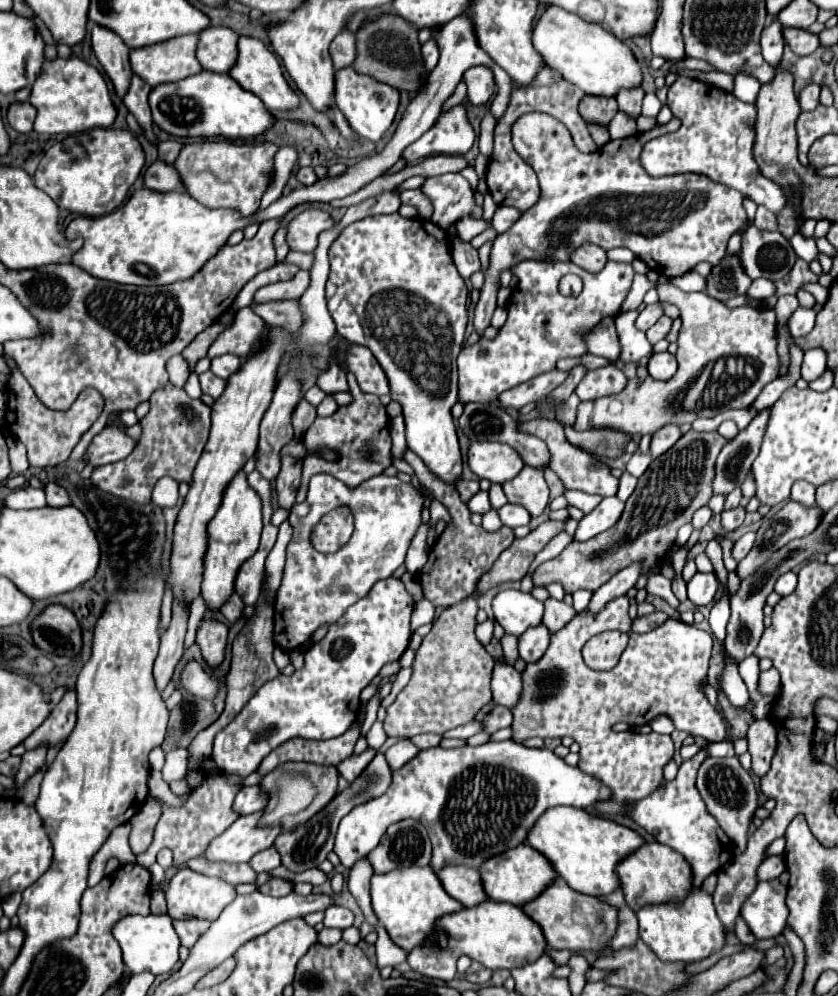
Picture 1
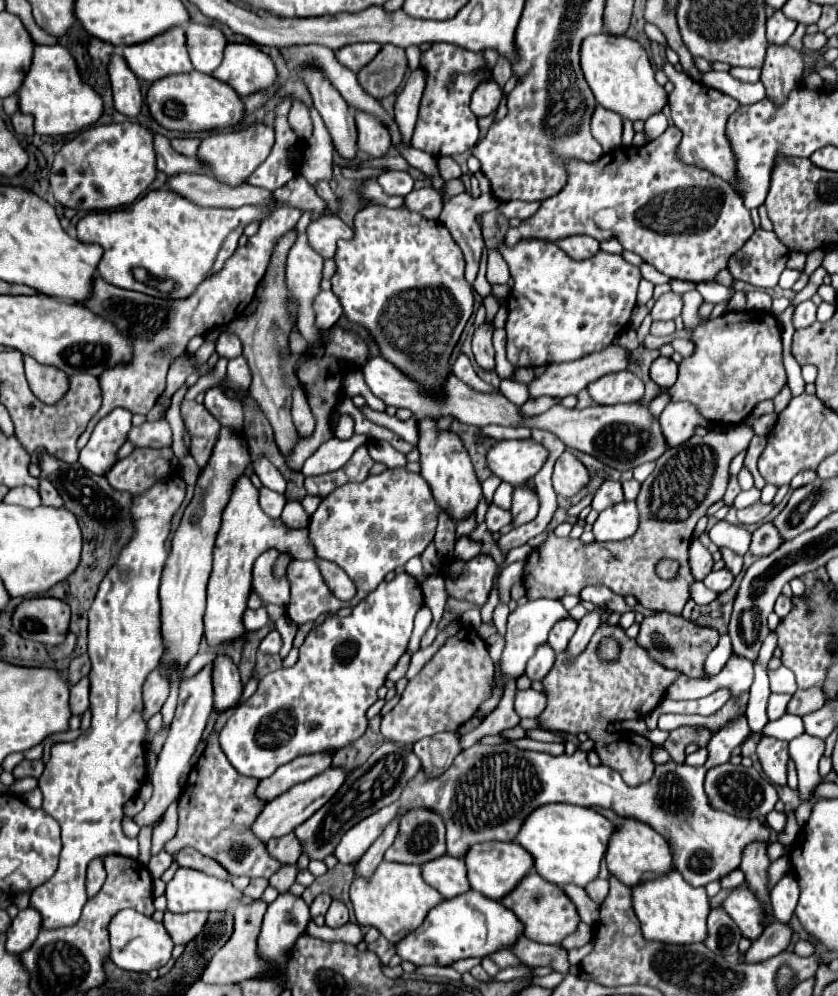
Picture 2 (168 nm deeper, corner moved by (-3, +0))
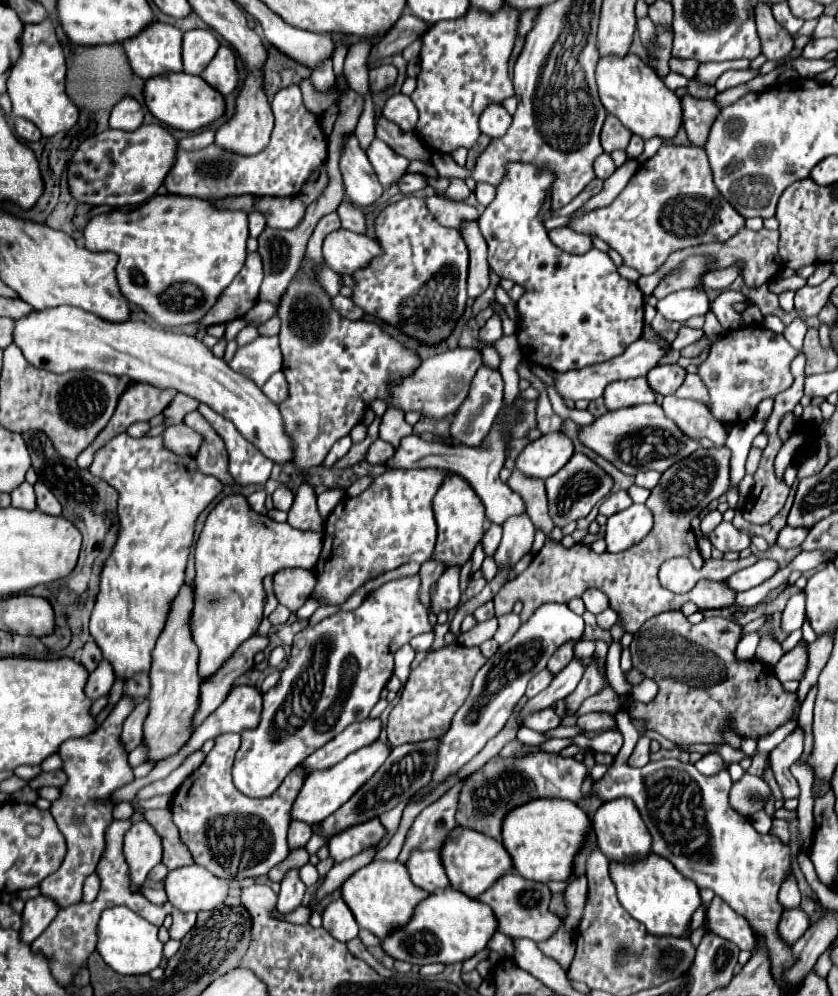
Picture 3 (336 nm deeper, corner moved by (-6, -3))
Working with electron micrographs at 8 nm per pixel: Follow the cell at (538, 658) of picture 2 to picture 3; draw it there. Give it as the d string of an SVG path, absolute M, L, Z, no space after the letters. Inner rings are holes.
M544 669L544 671L540 671L536 677L532 677L532 681L528 683L528 689L526 689L526 697L530 699L530 697L534 697L536 693L540 693L542 689L546 689L548 685L550 685L550 681L552 681L552 675L548 675L548 669Z

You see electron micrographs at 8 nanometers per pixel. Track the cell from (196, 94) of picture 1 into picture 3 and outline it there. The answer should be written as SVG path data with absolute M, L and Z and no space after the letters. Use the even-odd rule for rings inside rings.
M166 73L150 77L144 85L144 103L160 123L182 131L204 129L224 115L224 97L216 93L216 89L212 89L202 77L186 73Z

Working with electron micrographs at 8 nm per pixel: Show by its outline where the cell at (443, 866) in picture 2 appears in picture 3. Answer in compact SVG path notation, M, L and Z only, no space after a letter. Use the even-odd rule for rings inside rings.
M412 849L410 857L406 861L406 869L410 873L410 879L416 887L432 893L434 889L444 889L448 885L448 877L444 873L444 867L440 865L438 851L420 851Z

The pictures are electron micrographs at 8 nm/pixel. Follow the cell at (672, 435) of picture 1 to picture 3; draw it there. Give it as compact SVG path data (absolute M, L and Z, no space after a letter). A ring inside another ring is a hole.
M668 395L662 401L662 409L664 409L666 417L676 421L676 425L680 425L680 429L684 429L684 433L688 433L688 437L700 437L700 439L706 437L706 439L714 441L714 445L718 445L718 447L724 445L728 433L726 433L724 425L718 419L714 419L714 415L708 411L708 407L704 403Z

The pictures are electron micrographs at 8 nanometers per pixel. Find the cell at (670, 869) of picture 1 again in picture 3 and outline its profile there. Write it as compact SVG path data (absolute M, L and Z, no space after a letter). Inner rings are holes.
M626 797L602 803L592 817L592 829L594 829L596 841L598 841L598 847L602 849L602 853L614 861L624 861L624 859L636 861L638 857L648 855L648 851L650 851L652 837L644 825L636 805Z

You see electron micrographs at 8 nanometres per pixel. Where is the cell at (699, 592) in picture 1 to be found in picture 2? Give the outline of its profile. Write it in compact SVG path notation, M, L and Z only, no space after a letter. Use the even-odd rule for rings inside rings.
M713 570L705 576L703 584L713 592L725 592L733 584L733 574L729 570Z

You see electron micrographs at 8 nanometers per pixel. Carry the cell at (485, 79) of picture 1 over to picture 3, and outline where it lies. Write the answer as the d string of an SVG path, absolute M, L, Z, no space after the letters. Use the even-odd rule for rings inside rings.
M490 105L480 117L480 131L490 139L506 135L510 125L512 125L512 115L502 105Z

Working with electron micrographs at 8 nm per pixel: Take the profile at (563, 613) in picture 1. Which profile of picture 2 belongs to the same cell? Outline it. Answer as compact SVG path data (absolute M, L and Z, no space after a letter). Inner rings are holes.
M567 616L567 618L561 618L549 632L549 646L555 650L555 652L561 652L567 648L569 644L569 638L573 636L573 630L577 630L577 622Z

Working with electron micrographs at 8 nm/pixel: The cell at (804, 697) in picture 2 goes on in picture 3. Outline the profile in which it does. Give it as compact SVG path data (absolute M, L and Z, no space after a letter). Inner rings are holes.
M666 611L650 621L646 621L636 633L630 643L632 665L636 671L654 679L658 683L658 695L650 703L634 703L628 713L632 719L644 721L650 731L664 735L674 743L712 743L724 745L726 739L722 731L730 727L742 739L750 737L758 741L760 737L772 733L776 727L790 719L790 713L796 703L796 693L788 693L782 689L776 673L758 663L758 659L740 661L736 659L736 645L742 637L742 627L734 619L724 617L708 617L698 625L690 625L682 611Z

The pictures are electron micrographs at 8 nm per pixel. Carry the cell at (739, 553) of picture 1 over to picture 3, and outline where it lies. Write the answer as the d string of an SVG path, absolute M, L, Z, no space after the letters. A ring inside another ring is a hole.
M784 527L782 533L778 535L778 545L784 547L784 549L790 549L790 547L800 547L802 541L806 539L808 535L808 527Z

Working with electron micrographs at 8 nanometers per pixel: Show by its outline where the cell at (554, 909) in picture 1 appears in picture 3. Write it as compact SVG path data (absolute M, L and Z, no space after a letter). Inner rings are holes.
M518 873L502 875L490 889L480 893L476 897L476 901L490 905L490 909L494 911L496 921L498 921L498 931L512 939L526 937L526 939L532 939L538 943L538 941L548 939L562 925L556 915L548 913L550 889L544 883L524 881L524 877L520 877Z

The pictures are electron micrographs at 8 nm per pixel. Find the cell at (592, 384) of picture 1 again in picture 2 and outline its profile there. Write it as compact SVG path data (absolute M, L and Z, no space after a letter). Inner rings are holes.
M621 370L609 376L601 376L587 386L587 392L597 404L637 402L643 398L643 382L633 372Z

